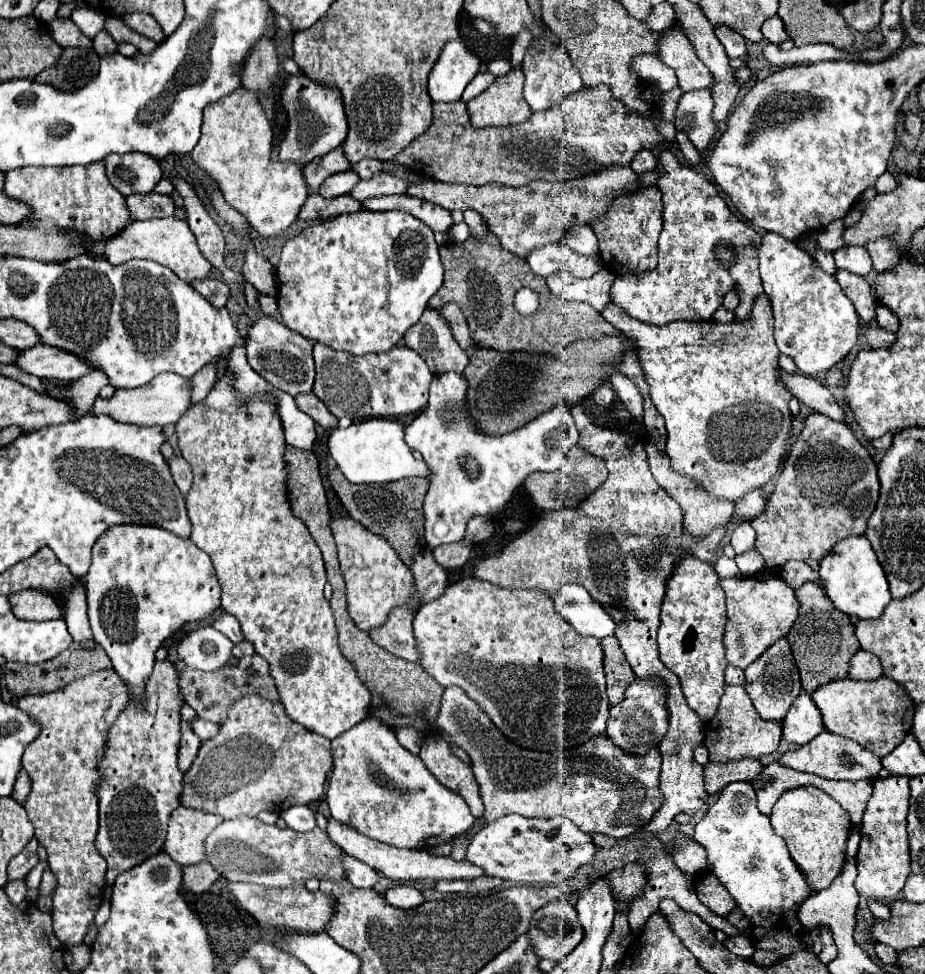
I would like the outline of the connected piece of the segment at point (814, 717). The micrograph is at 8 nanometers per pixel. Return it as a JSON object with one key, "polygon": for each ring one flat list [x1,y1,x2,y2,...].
{"polygon":[[803,691,797,701,793,701,787,717,783,719,783,739,791,745,807,745,813,737,823,731,821,711,813,705,811,697]]}

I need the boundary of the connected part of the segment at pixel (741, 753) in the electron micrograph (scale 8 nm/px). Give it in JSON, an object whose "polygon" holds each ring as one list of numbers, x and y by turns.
{"polygon":[[727,685,725,693,721,697,721,705,713,721,707,721,705,725,705,745,709,749,709,761,737,761,743,757,759,759,763,755,769,755,777,751,781,741,781,723,779,721,763,721,759,713,755,711,753,703,749,701,749,695,743,687]]}

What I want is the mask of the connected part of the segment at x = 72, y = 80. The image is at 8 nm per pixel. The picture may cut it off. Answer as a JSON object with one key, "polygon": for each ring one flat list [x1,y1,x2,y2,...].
{"polygon":[[63,49,55,67,45,69,35,77,37,83,47,83,59,91,77,91,85,87,99,69,95,49]]}

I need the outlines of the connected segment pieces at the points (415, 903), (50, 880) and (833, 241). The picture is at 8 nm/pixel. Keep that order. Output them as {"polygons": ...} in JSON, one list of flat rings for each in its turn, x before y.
{"polygons":[[[395,885,387,891,385,899,399,909,409,909,409,907,419,907,421,903,425,903,425,897,421,891,417,891,411,885]],[[45,869,43,873,43,881,41,881,41,889,39,889,39,895,51,895,55,891,55,877,49,869]],[[833,221,833,225,827,225,825,229,821,229,821,233,815,235,817,249,837,251,843,245,843,231,845,231,843,221]]]}

